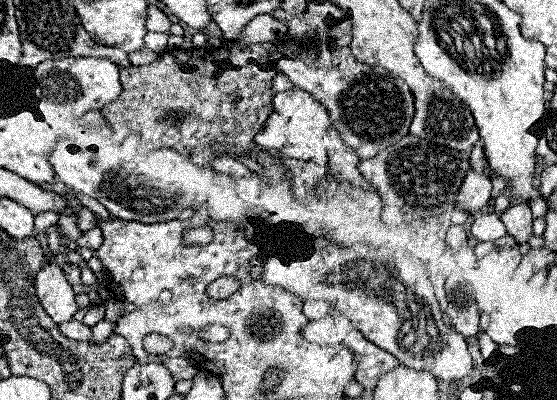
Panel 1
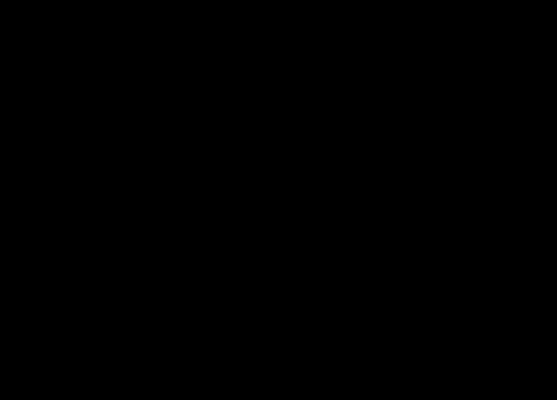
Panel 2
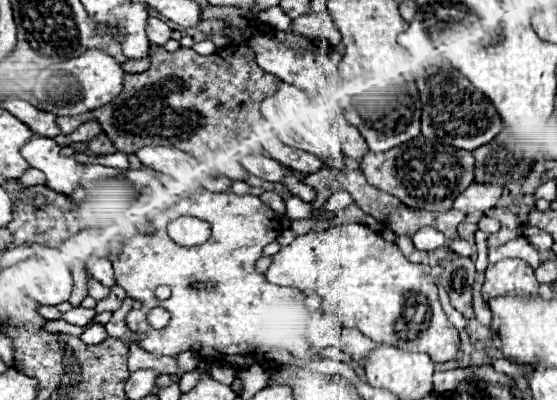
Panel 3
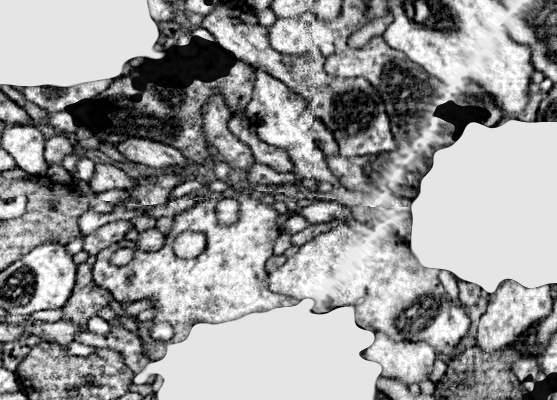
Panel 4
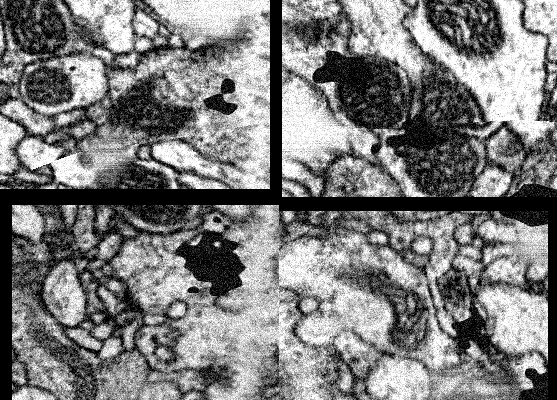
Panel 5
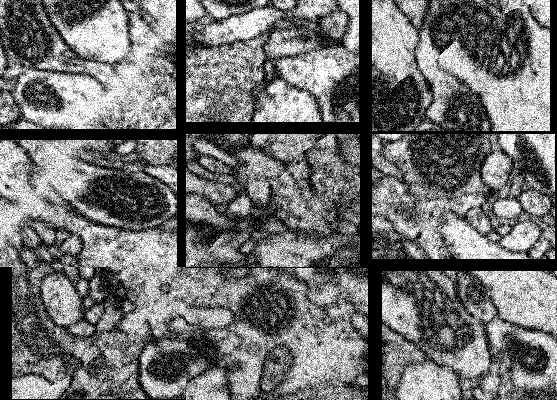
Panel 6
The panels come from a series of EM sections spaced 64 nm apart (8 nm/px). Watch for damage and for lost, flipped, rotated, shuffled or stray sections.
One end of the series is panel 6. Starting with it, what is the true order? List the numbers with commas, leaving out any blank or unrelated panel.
6, 1, 5, 3, 4

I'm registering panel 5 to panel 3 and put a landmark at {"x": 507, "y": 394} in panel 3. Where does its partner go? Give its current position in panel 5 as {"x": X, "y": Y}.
{"x": 501, "y": 398}

